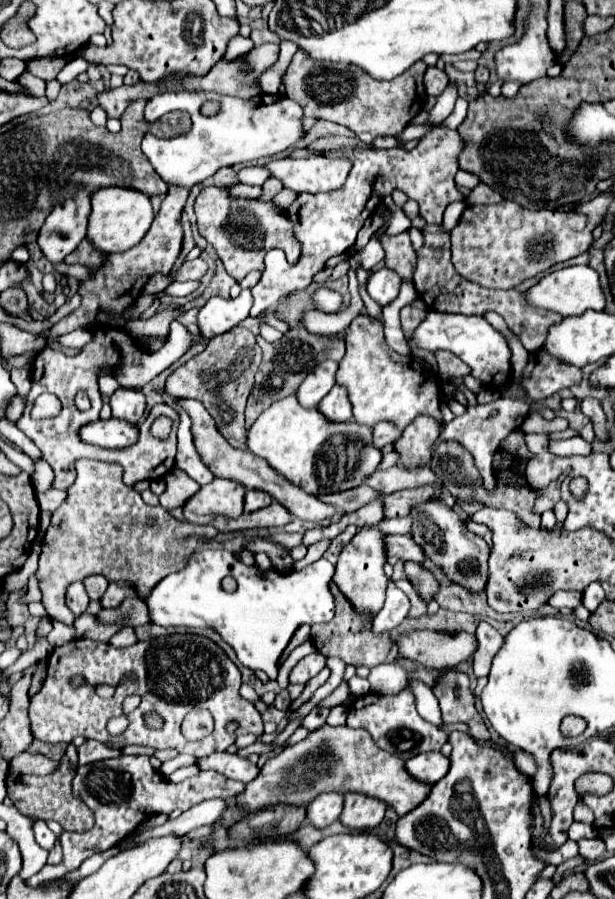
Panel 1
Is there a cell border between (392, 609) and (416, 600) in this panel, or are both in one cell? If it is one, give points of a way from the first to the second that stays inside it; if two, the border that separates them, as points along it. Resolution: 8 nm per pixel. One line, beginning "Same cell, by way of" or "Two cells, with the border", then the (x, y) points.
Two cells, with the border (395, 582), (397, 588), (400, 588), (407, 595), (407, 598), (409, 598), (410, 600), (411, 609), (409, 610), (408, 617)

